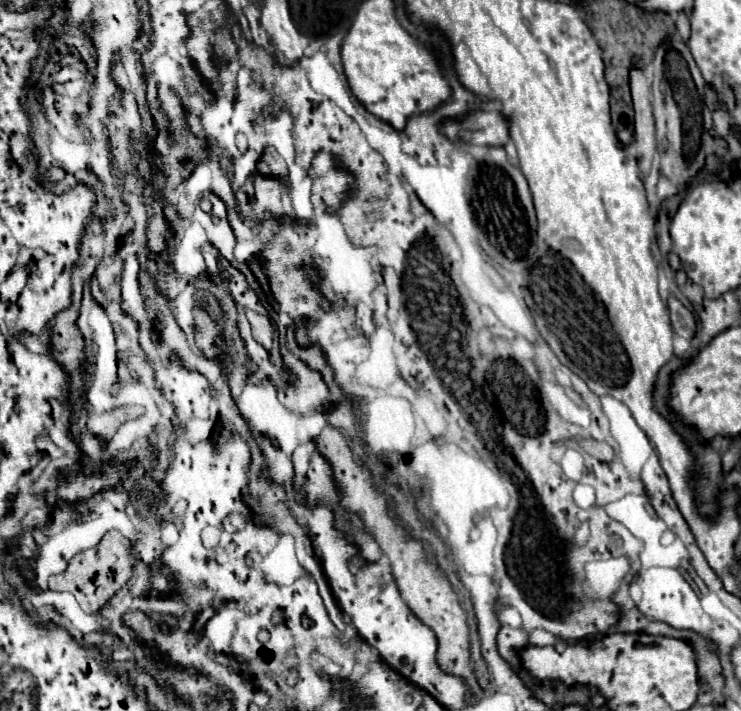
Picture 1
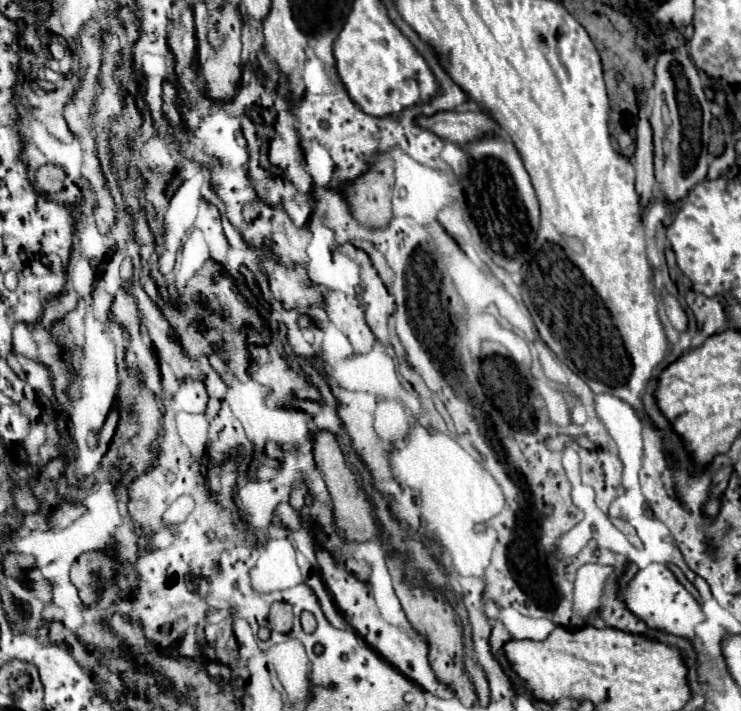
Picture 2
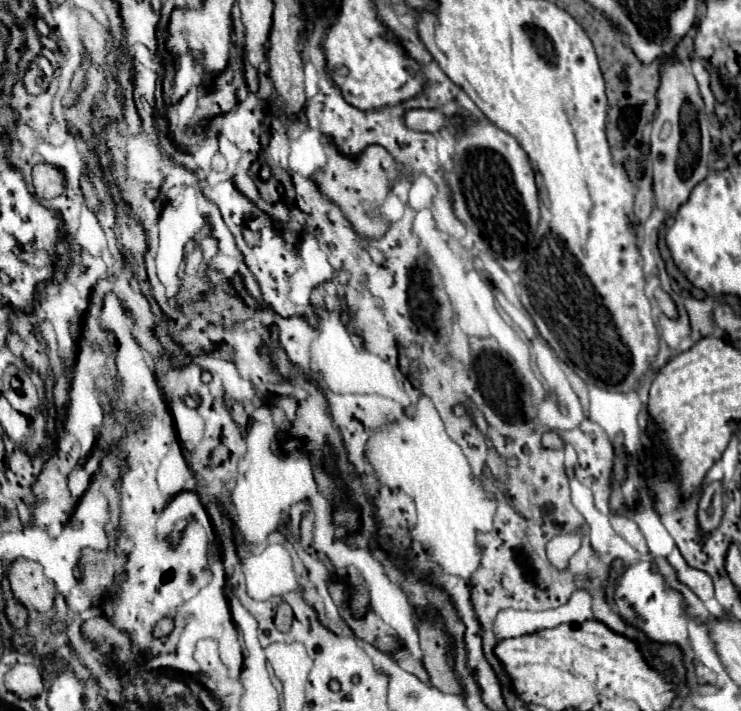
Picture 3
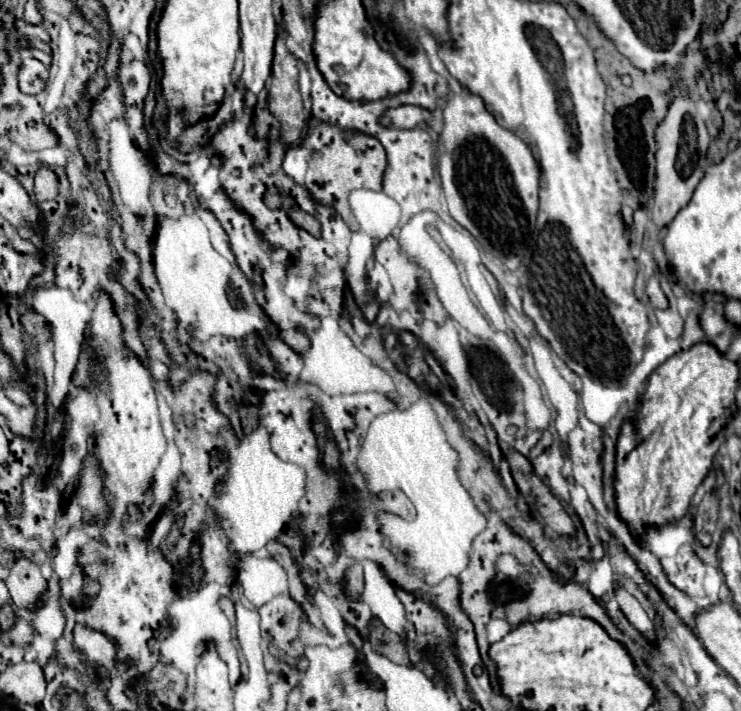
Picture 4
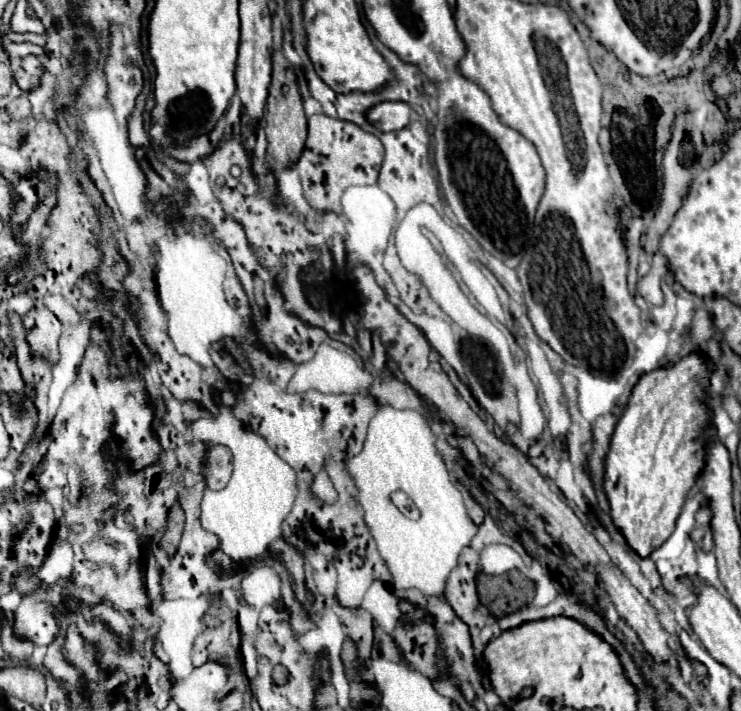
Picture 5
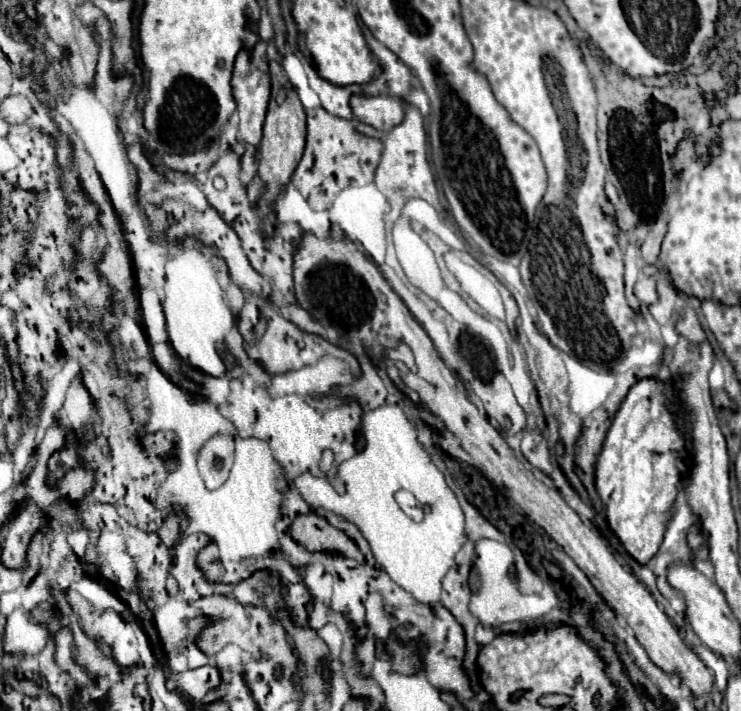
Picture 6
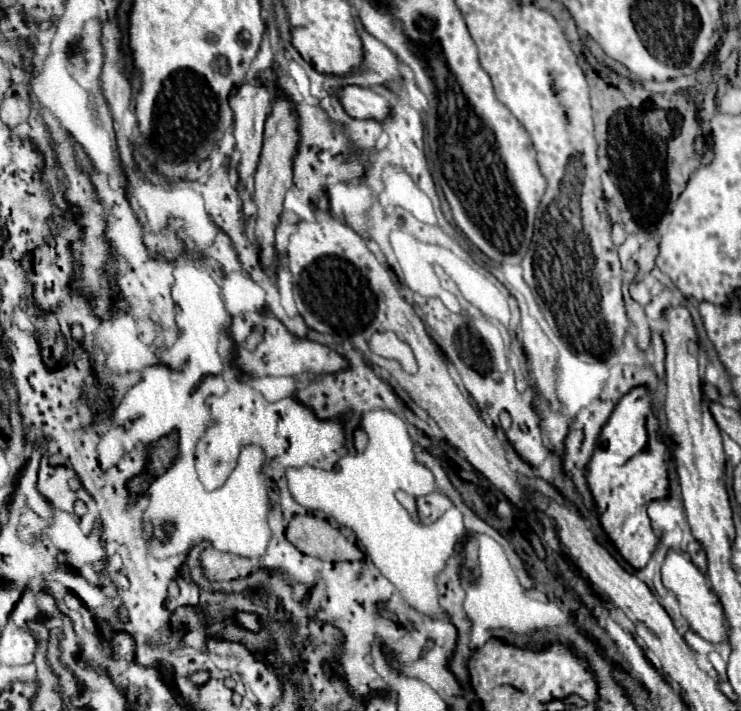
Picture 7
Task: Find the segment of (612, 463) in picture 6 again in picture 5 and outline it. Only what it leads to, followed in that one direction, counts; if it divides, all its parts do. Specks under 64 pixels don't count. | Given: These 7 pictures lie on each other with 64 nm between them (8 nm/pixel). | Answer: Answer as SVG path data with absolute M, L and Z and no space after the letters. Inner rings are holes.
M690 352L688 356L684 356L684 358L680 358L674 366L670 366L670 368L656 368L656 370L652 370L650 374L644 374L640 380L638 380L638 384L634 386L634 390L632 390L632 394L630 394L630 400L628 400L628 404L626 404L626 408L624 408L624 412L622 412L622 416L620 416L620 420L616 422L616 428L614 428L614 434L612 434L612 440L610 440L610 450L608 450L608 456L604 458L604 492L606 492L606 498L608 498L608 502L610 502L610 516L612 516L612 522L614 522L614 526L622 532L622 536L626 538L626 542L628 542L628 546L638 554L638 556L642 556L642 558L648 558L662 542L664 542L664 536L670 536L672 534L672 530L674 530L674 522L676 522L676 518L678 518L678 514L680 514L680 508L682 508L682 504L684 504L684 498L686 498L686 494L688 494L688 490L696 484L696 480L698 480L698 476L700 476L700 472L702 472L702 466L704 466L704 436L702 436L702 432L704 432L704 428L710 424L710 420L712 420L712 410L708 408L708 398L710 398L710 390L708 390L708 386L710 386L710 372L712 372L712 368L708 368L708 362L706 362L706 358L702 356L702 354L698 354L698 352Z

